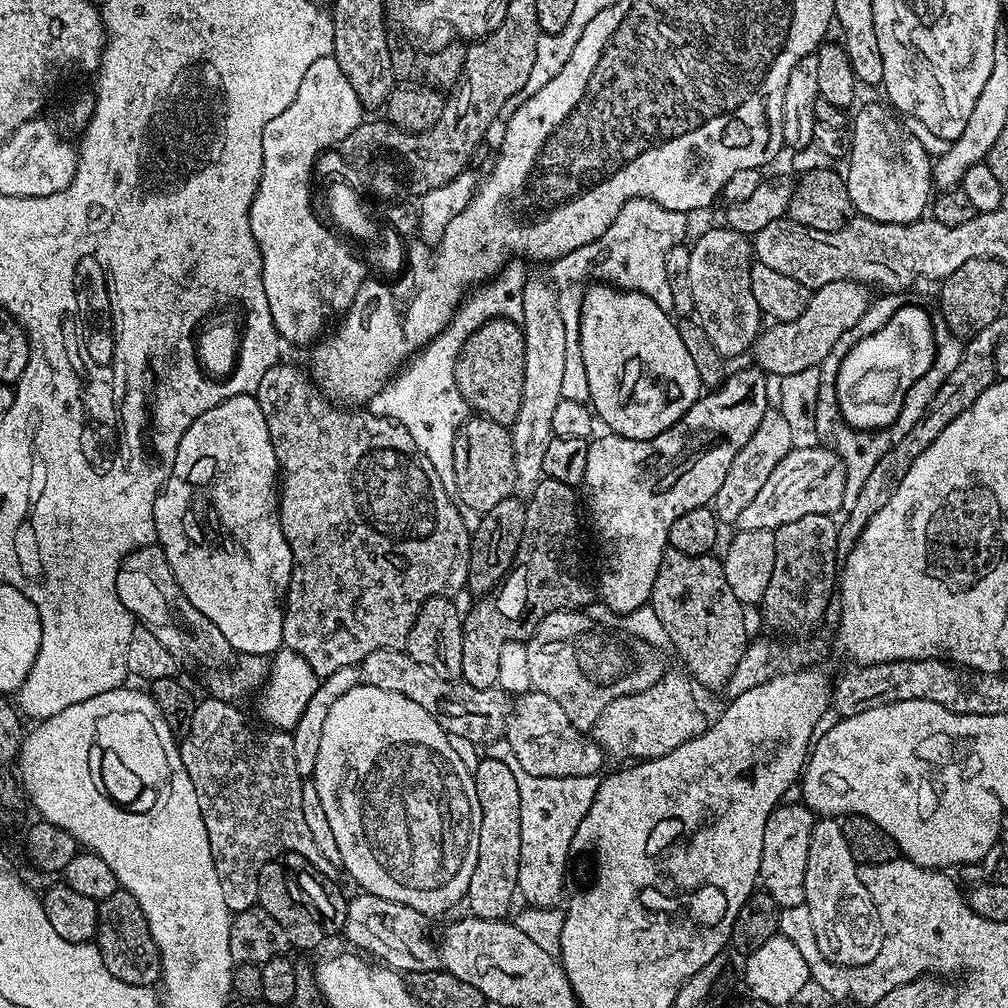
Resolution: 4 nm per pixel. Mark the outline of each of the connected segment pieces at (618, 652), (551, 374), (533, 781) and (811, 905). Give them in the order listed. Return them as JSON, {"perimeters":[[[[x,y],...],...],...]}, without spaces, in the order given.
{"perimeters":[[[[584,610],[546,614],[526,643],[532,688],[554,698],[572,725],[585,734],[595,729],[610,702],[648,690],[666,674],[663,655],[651,644],[616,630],[607,632],[588,614]]],[[[534,276],[525,284],[520,322],[524,329],[523,392],[510,431],[515,454],[516,487],[521,493],[528,494],[543,477],[542,459],[553,438],[555,407],[564,398],[567,383],[568,327],[565,326],[558,294],[546,281]]],[[[518,775],[518,790],[520,791],[520,813],[522,814],[522,850],[518,858],[518,882],[516,890],[519,899],[525,905],[534,908],[551,908],[557,903],[556,899],[560,896],[560,891],[564,888],[564,871],[568,868],[568,851],[574,848],[572,839],[578,830],[578,826],[582,822],[582,818],[586,818],[586,810],[590,810],[590,802],[594,802],[594,794],[598,780],[596,776],[526,776]]],[[[836,818],[817,819],[810,834],[810,855],[806,857],[804,904],[816,935],[815,947],[825,960],[841,966],[869,964],[878,958],[884,941],[884,927],[870,890],[862,886],[856,859],[846,846],[846,834]]]]}

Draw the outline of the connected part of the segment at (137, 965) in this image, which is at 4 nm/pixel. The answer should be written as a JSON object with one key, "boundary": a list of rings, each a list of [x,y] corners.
{"boundary":[[[117,890],[110,898],[99,901],[96,909],[98,922],[94,943],[102,954],[102,962],[106,962],[106,970],[110,970],[114,978],[130,982],[130,986],[152,988],[160,979],[160,955],[158,946],[154,946],[146,914],[142,914],[142,906],[134,902],[134,894]]]}

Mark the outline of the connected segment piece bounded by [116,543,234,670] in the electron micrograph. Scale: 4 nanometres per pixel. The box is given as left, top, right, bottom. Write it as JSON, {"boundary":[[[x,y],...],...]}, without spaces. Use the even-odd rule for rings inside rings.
{"boundary":[[[157,543],[147,544],[144,548],[135,548],[129,556],[124,557],[116,579],[118,598],[122,606],[131,612],[133,617],[146,629],[177,661],[189,660],[192,664],[209,664],[209,669],[220,670],[231,665],[234,653],[230,642],[226,642],[222,630],[206,618],[182,594],[182,586],[178,586],[178,578],[174,578],[174,570],[170,570],[170,562],[166,562],[166,554]]]}

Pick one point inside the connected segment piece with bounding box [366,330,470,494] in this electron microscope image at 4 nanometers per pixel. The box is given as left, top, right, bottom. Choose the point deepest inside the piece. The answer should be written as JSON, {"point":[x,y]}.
{"point":[425,399]}

